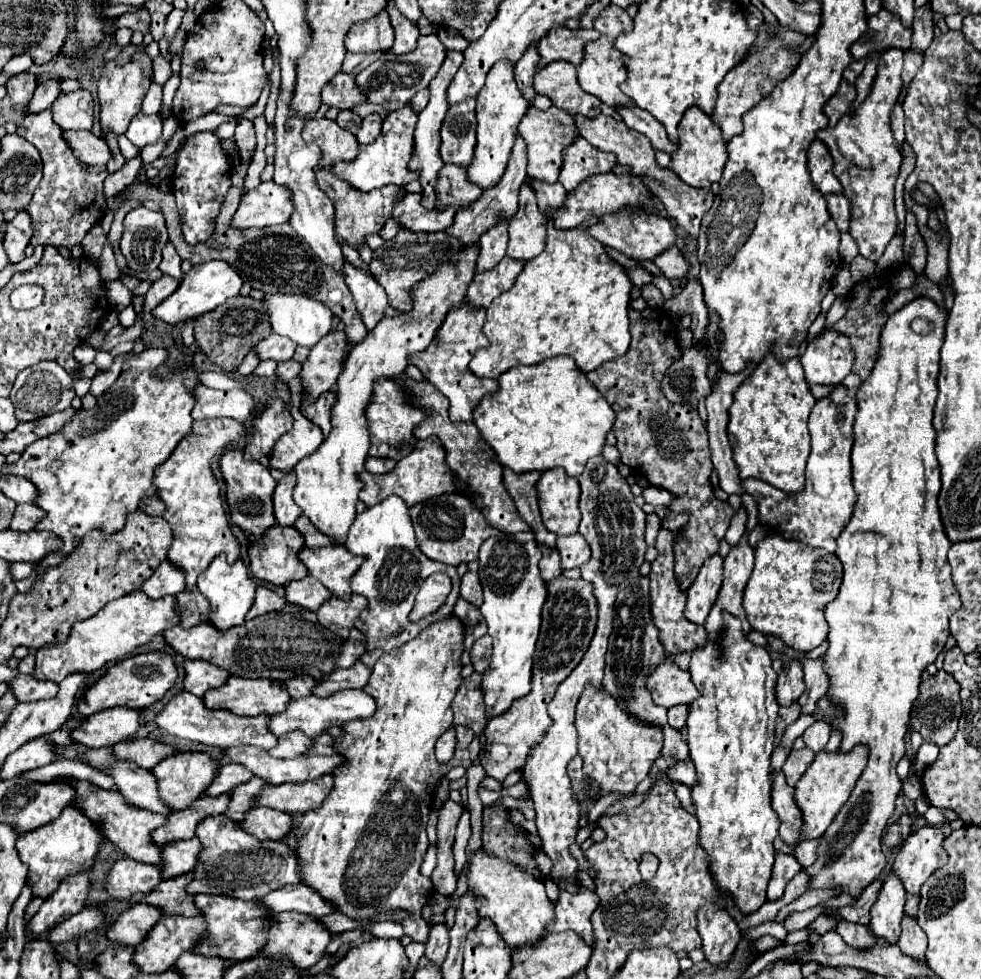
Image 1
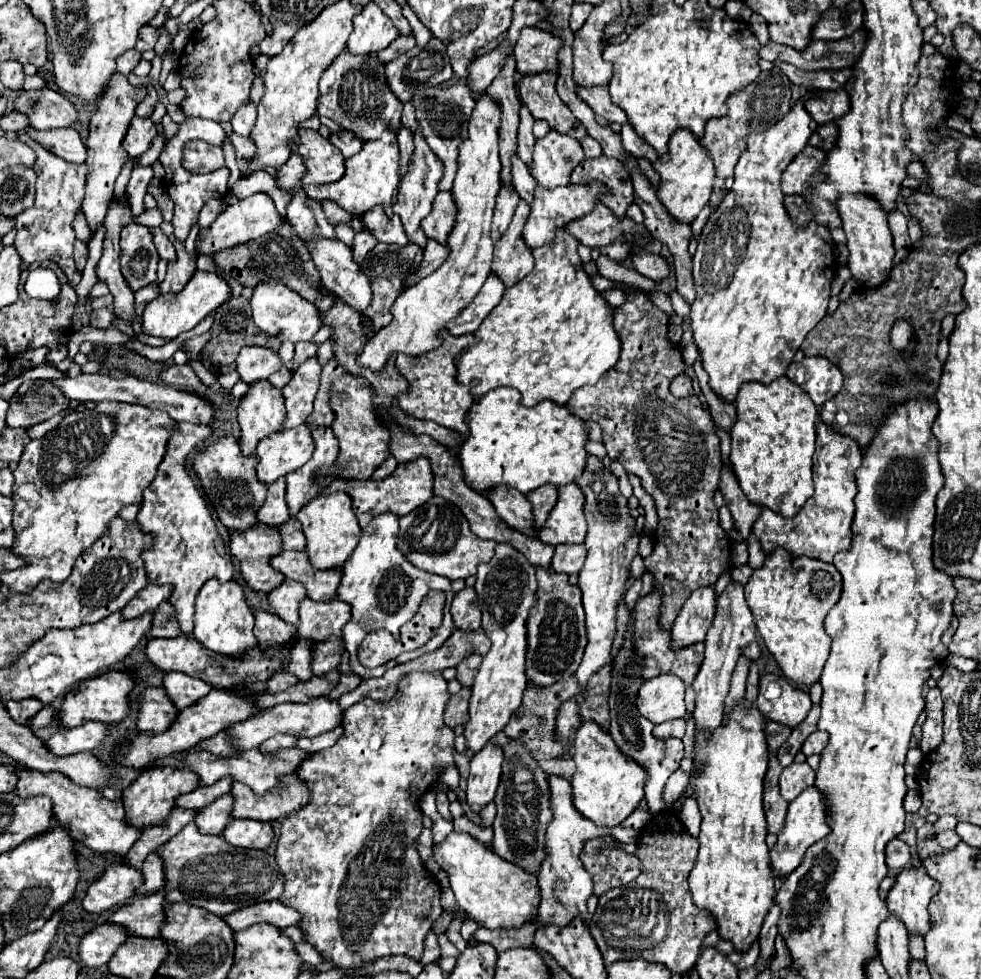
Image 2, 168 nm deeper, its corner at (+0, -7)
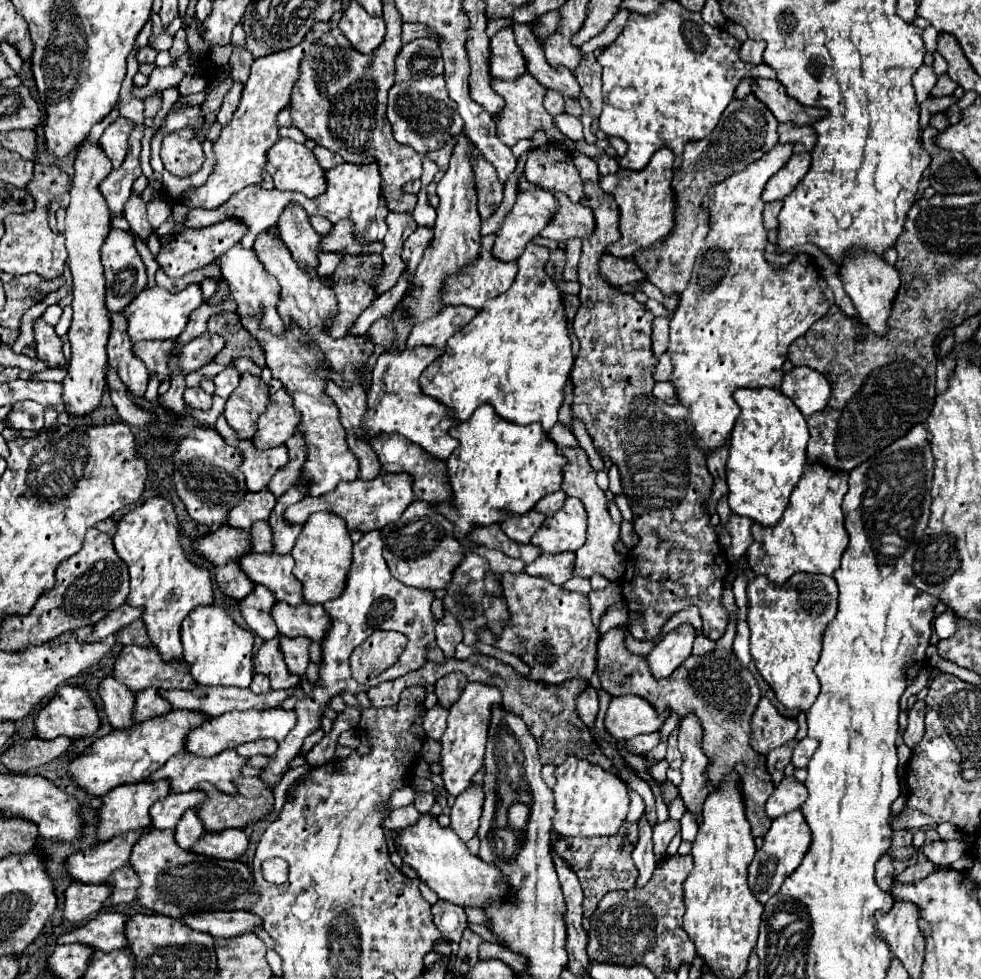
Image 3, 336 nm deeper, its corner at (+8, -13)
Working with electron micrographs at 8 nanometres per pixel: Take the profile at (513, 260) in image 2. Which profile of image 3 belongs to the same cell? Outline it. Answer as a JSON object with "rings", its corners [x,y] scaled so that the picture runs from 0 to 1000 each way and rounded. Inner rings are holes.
{"rings":[[[506,239],[491,243],[491,257],[483,270],[477,270],[471,278],[481,284],[479,292],[473,292],[465,282],[457,286],[455,311],[475,311],[491,315],[491,311],[504,302],[510,302],[520,294],[528,280],[526,268],[512,268],[502,259]]]}

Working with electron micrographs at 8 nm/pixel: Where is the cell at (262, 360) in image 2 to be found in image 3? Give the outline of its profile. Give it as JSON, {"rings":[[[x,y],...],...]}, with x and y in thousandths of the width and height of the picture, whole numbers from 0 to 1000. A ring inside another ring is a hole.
{"rings":[[[232,374],[230,378],[226,378],[218,386],[218,392],[220,392],[220,402],[230,409],[241,398],[241,394],[245,392],[245,378],[239,374]]]}

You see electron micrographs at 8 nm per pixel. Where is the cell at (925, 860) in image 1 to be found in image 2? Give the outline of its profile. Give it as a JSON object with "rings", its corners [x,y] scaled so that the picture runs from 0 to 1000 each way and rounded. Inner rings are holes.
{"rings":[[[942,885],[922,887],[913,895],[911,907],[905,911],[903,925],[917,942],[922,942],[926,954],[942,956],[948,950],[946,923],[956,913],[956,901],[952,901]]]}

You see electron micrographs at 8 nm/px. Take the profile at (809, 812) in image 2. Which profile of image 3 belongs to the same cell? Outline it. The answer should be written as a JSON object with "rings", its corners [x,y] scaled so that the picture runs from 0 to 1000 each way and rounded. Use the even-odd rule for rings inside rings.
{"rings":[[[811,825],[799,834],[793,834],[785,848],[779,854],[779,862],[777,866],[771,870],[765,887],[762,887],[762,905],[769,911],[769,915],[773,917],[773,921],[781,923],[797,905],[797,901],[815,885],[822,868],[826,866],[828,860],[828,850],[818,834],[818,827]]]}

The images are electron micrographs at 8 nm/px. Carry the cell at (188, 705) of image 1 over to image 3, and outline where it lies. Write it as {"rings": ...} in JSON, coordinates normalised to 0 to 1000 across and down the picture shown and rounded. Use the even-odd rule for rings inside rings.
{"rings":[[[110,691],[102,699],[102,709],[106,717],[106,727],[110,735],[120,746],[133,746],[139,742],[137,737],[137,713],[139,709],[122,699],[118,693]]]}

